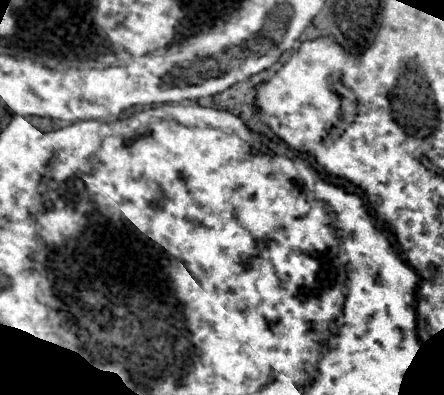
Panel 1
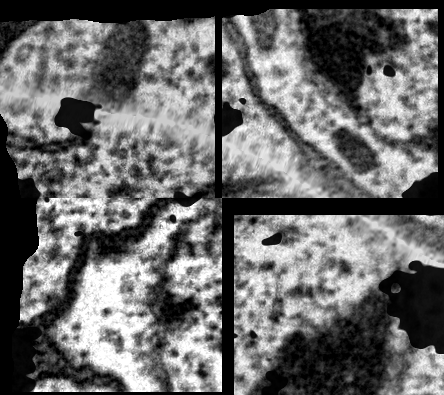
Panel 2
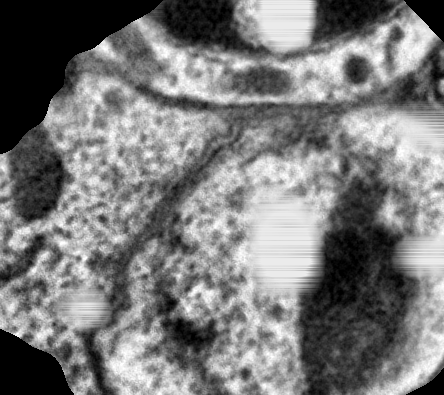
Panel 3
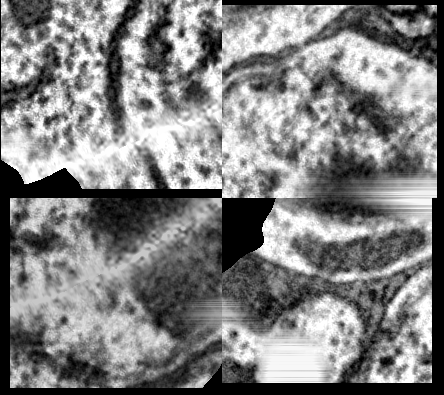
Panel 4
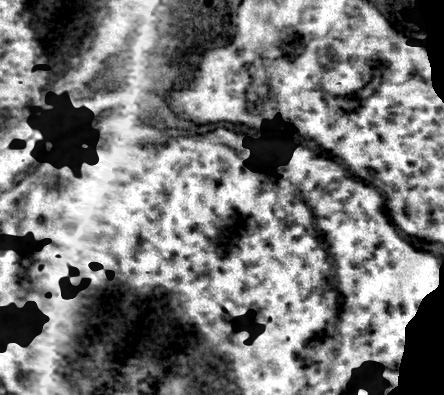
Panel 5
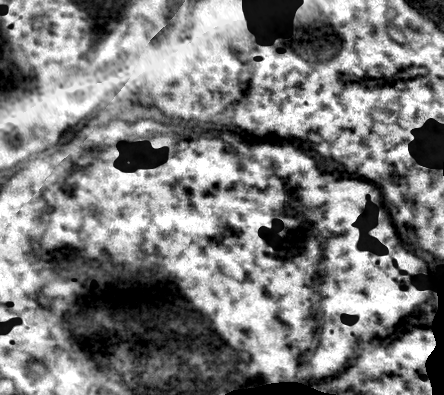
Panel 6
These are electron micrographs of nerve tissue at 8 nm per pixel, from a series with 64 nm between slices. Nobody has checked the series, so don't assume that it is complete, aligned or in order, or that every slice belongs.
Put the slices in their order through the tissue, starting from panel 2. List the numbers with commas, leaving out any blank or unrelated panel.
2, 3, 6, 1, 4, 5

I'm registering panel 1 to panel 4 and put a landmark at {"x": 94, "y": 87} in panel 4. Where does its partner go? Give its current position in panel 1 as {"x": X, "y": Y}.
{"x": 407, "y": 213}

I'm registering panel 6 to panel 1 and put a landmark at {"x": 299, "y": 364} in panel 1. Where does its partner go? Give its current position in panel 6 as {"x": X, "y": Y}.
{"x": 308, "y": 312}

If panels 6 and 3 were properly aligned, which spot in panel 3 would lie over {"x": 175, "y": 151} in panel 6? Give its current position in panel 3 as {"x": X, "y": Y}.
{"x": 212, "y": 182}

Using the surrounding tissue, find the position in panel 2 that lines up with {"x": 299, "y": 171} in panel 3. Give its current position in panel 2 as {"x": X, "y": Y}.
{"x": 354, "y": 249}

